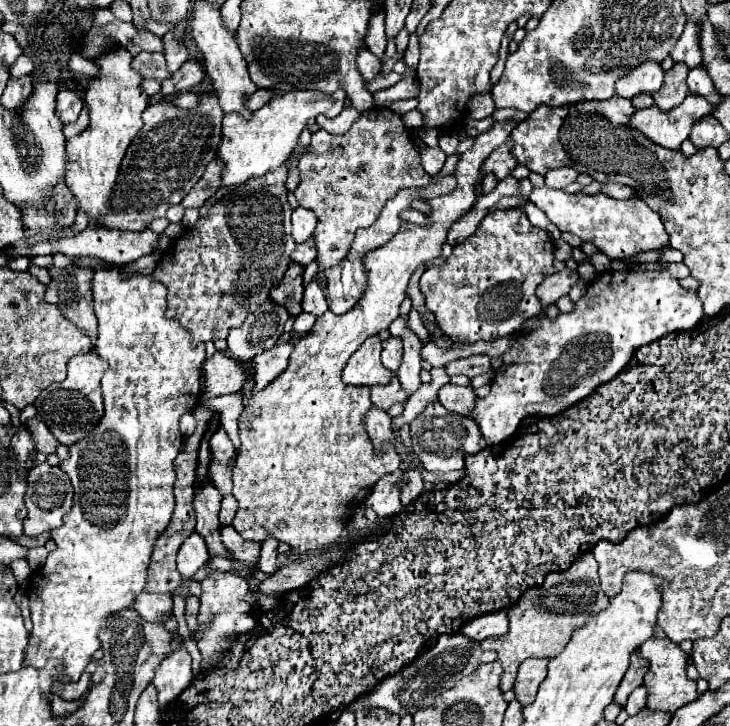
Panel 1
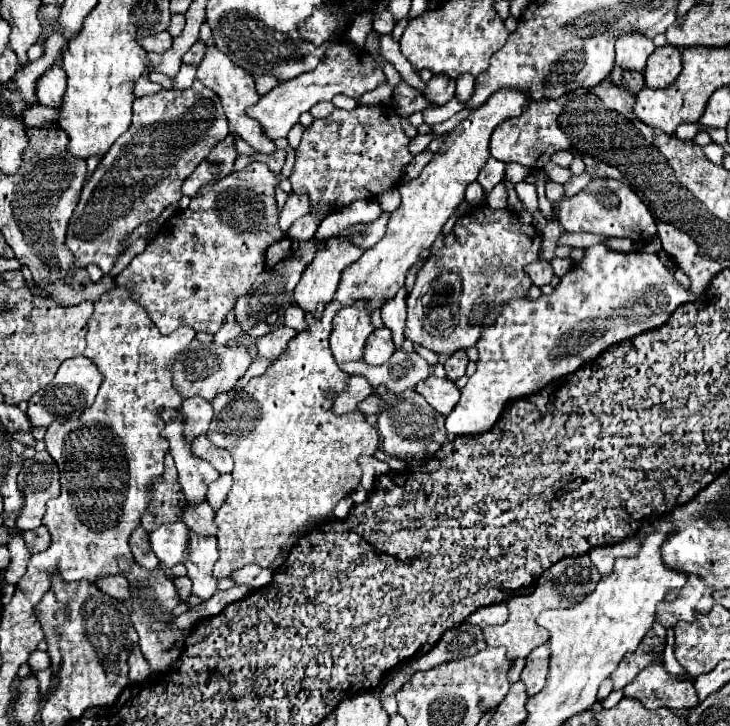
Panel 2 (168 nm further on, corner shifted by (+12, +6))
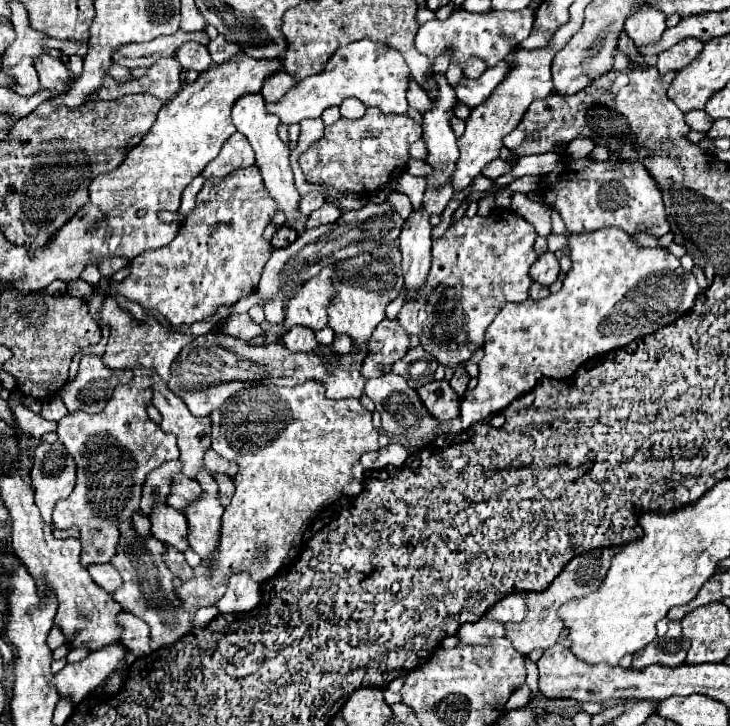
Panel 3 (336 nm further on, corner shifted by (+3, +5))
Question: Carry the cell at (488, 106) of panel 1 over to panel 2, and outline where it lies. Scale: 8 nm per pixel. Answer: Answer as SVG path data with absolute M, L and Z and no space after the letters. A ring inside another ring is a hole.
M464 73L456 79L456 97L458 99L466 99L474 93L474 75Z

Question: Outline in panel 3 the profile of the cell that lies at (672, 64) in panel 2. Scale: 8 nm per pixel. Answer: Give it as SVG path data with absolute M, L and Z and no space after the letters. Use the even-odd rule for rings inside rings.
M697 38L681 40L681 42L677 42L675 46L671 46L669 50L665 50L665 52L661 52L657 56L657 70L661 74L679 72L689 62L693 62L701 50L703 50L703 42L701 40L697 40Z

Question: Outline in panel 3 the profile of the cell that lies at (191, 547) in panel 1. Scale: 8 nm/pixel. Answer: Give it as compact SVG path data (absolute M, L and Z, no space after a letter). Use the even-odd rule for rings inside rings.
M155 506L151 518L151 532L157 540L173 546L181 554L189 550L187 542L187 522L179 510L171 506Z

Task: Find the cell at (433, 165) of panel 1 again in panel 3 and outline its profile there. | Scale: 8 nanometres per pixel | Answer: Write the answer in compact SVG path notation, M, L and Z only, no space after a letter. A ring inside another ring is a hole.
M359 40L349 46L337 48L317 76L297 82L279 102L267 104L267 110L271 114L277 114L281 124L291 126L299 124L305 118L319 118L325 108L341 106L345 98L353 96L361 100L365 106L375 106L385 114L391 112L407 114L409 108L405 98L407 82L409 82L409 68L397 50L391 50L389 46L383 44L375 44L371 40Z

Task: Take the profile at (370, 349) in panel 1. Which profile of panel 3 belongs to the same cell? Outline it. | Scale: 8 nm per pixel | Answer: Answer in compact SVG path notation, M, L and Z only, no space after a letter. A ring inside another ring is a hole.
M393 242L389 246L377 246L371 252L363 252L359 256L337 262L337 272L333 276L333 284L337 290L335 302L329 306L329 326L335 336L349 336L357 348L363 348L379 322L385 320L385 308L391 300L399 296L403 286L401 278L401 252L399 244Z

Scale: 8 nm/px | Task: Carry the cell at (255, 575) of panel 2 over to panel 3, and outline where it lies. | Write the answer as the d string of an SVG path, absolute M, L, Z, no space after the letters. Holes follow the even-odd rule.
M235 574L227 582L227 592L219 598L217 608L221 612L237 614L237 612L249 612L261 602L261 582L249 578L249 574Z

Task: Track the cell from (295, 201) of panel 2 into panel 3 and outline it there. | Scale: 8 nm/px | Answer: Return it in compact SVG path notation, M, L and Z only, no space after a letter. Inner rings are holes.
M309 192L303 200L301 200L301 204L299 204L299 208L301 208L301 214L305 214L305 216L309 216L313 210L317 210L317 208L321 208L325 204L325 200L323 200L323 196L321 196L321 192Z

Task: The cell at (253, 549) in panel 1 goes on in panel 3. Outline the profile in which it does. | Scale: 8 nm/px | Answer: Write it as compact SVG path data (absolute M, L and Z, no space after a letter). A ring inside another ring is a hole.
M177 474L177 478L173 480L171 494L169 494L169 506L173 506L175 510L185 514L187 506L197 502L197 498L201 498L199 482L187 478L185 474Z

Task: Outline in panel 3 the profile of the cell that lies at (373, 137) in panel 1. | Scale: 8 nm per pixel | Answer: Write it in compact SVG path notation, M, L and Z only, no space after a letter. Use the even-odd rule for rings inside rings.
M367 108L365 116L359 118L359 120L339 118L333 126L327 126L325 136L321 140L317 140L315 144L311 144L305 154L301 154L299 164L301 164L301 170L305 172L307 182L311 182L311 184L323 184L323 186L335 188L339 192L355 192L355 194L367 196L367 192L373 192L379 186L387 186L403 174L403 170L407 168L407 162L411 158L409 156L409 146L413 142L417 142L421 138L421 134L423 134L421 124L417 124L409 116L381 114L381 110Z

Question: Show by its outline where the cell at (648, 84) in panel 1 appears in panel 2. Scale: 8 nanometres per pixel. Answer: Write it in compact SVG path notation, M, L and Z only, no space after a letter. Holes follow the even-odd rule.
M638 31L626 33L616 41L616 63L628 71L640 71L644 73L646 59L654 53L652 39L644 37Z

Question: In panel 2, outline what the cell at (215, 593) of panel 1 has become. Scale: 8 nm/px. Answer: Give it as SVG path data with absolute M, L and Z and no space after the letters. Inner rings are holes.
M190 531L188 553L184 557L184 565L188 569L188 577L192 579L192 593L200 599L210 599L216 593L216 579L212 577L212 567L218 561L218 541L212 535L198 535Z

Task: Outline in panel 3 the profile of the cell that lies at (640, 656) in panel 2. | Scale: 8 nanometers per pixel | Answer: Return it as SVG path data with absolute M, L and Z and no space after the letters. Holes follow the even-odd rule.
M669 622L669 630L663 638L655 638L653 642L649 642L649 646L645 646L645 650L639 650L637 654L633 654L633 670L643 670L645 666L653 666L653 664L661 664L661 666L681 666L685 662L685 654L689 650L689 640L681 634L681 624L679 622Z

